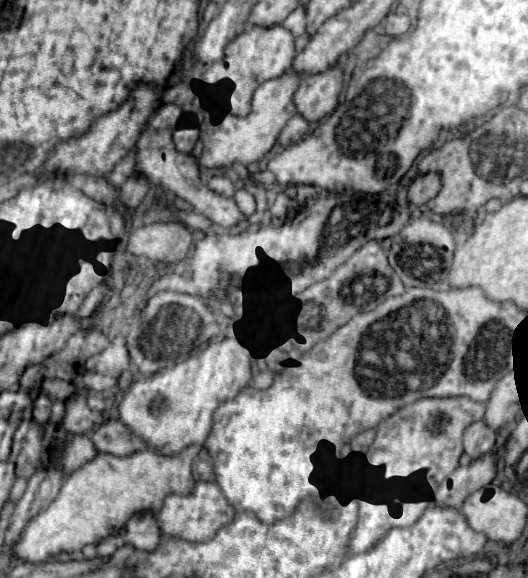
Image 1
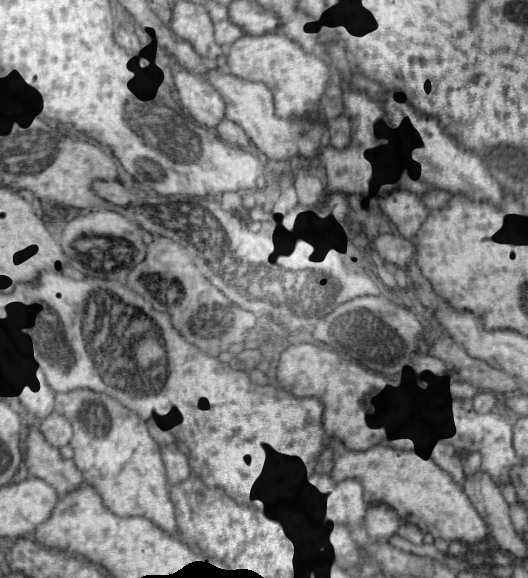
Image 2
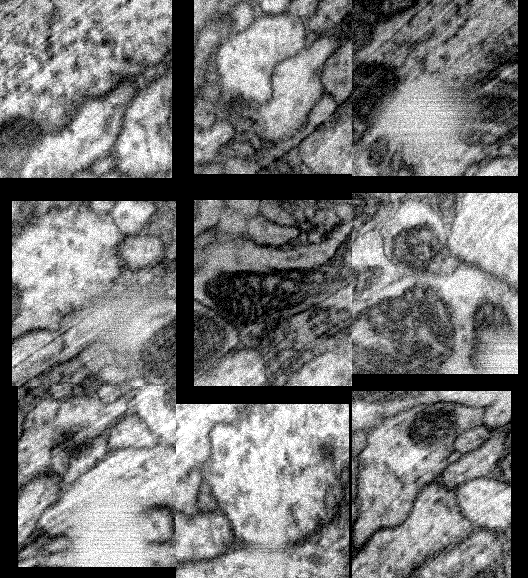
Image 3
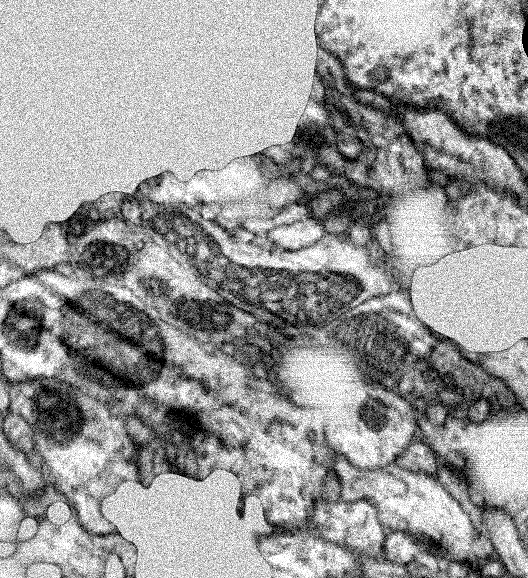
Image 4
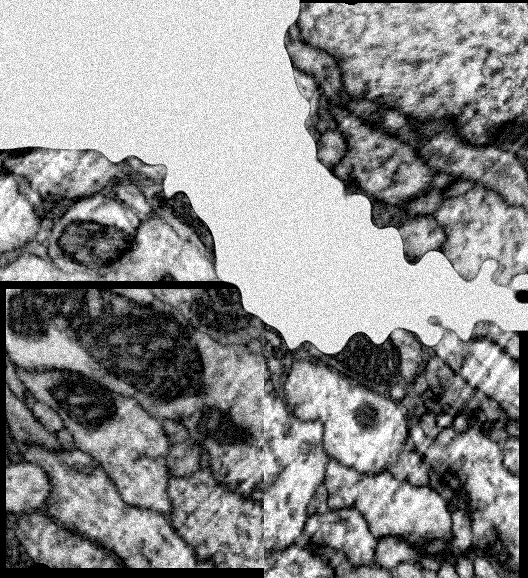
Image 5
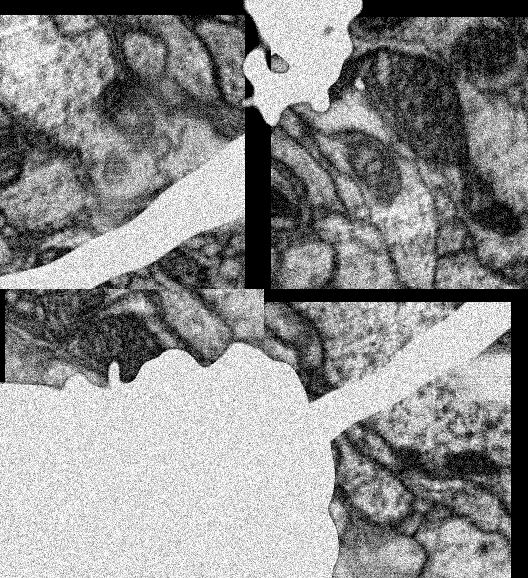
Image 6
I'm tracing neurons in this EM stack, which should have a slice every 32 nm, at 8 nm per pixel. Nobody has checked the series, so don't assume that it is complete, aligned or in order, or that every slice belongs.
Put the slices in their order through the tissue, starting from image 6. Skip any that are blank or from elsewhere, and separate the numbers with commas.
6, 5, 4, 3, 2, 1

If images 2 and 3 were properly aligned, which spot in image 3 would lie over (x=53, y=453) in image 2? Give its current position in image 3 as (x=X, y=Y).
(x=468, y=458)

